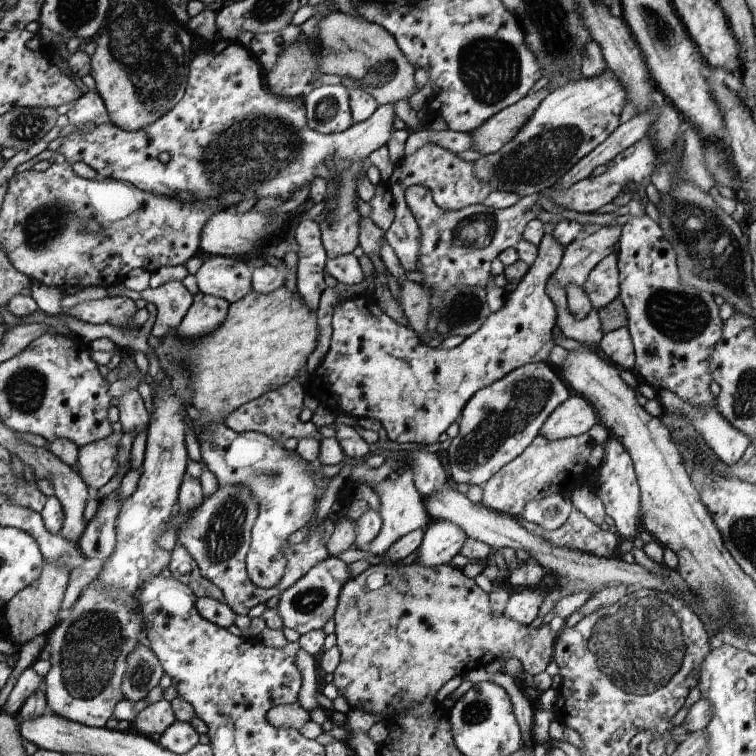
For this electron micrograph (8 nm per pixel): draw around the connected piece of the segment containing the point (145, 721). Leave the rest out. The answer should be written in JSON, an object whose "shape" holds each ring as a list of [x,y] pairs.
{"shape":[[[162,699],[144,707],[132,723],[132,729],[140,735],[151,737],[154,734],[162,734],[176,720],[171,702]]]}

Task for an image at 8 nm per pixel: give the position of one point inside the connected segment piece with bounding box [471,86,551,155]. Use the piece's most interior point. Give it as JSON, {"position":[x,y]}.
{"position":[500,129]}

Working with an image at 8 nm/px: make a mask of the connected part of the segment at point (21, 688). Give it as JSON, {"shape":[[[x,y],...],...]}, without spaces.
{"shape":[[[32,666],[26,668],[18,676],[18,680],[16,680],[14,688],[3,705],[2,711],[10,714],[12,717],[17,717],[17,713],[24,702],[30,696],[34,696],[34,692],[38,692],[42,686],[46,686],[46,678],[36,674]]]}

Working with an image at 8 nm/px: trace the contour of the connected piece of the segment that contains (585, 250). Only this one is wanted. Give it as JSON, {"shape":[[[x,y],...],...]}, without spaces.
{"shape":[[[619,224],[600,227],[587,238],[573,240],[565,247],[561,266],[553,274],[554,280],[565,289],[572,284],[582,287],[601,260],[619,249],[622,227]]]}

